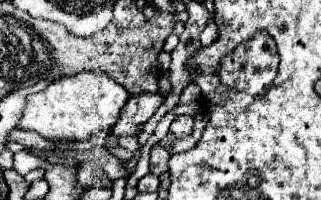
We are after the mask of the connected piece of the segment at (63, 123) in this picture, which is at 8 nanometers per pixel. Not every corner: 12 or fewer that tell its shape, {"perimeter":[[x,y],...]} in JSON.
{"perimeter":[[95,70],[27,96],[17,124],[47,140],[109,130],[127,90]]}

